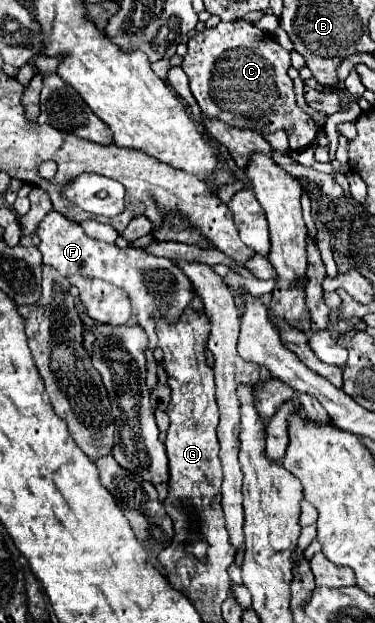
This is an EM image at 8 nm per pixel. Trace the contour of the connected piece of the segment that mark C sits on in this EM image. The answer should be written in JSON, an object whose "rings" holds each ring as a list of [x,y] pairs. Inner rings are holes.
{"rings":[[[244,19],[218,23],[216,27],[190,37],[188,53],[182,61],[192,95],[196,97],[202,113],[222,119],[228,125],[254,129],[258,133],[290,129],[290,149],[296,151],[314,141],[316,123],[296,105],[294,85],[286,73],[288,67],[290,53],[268,33]]]}

